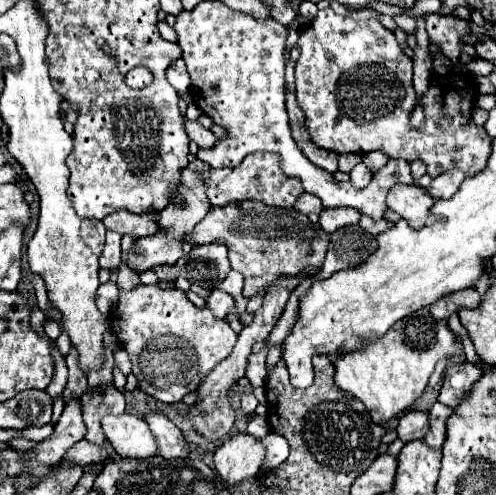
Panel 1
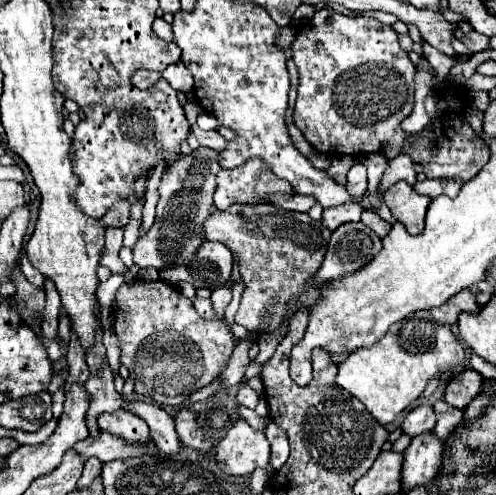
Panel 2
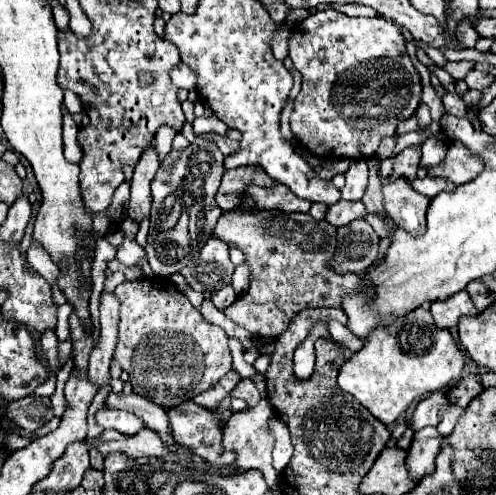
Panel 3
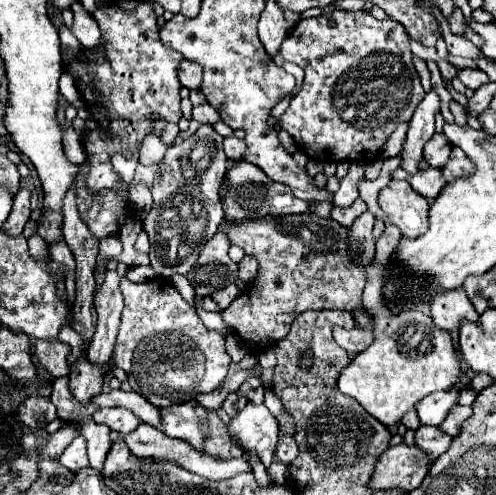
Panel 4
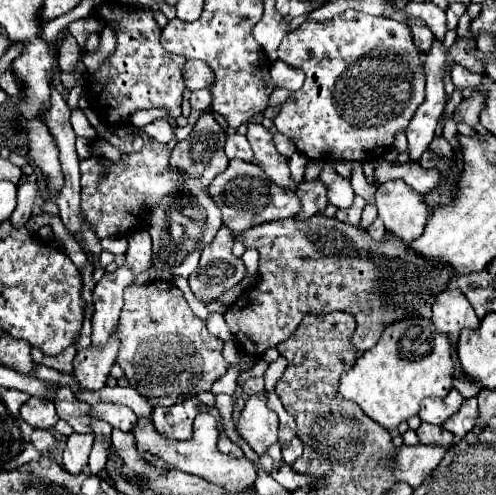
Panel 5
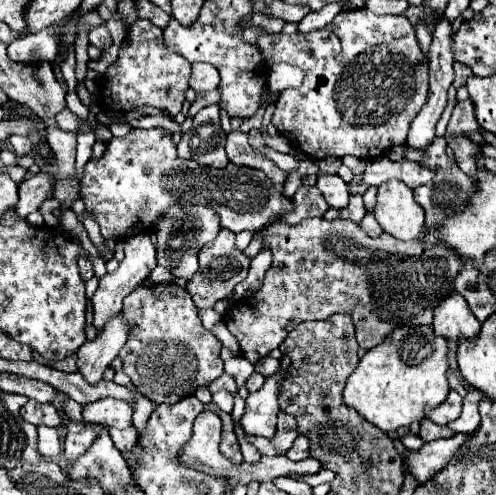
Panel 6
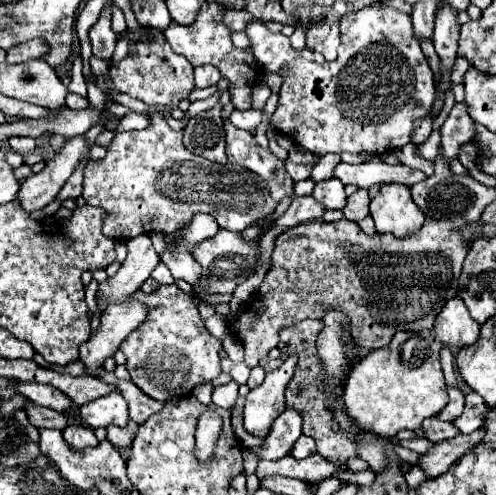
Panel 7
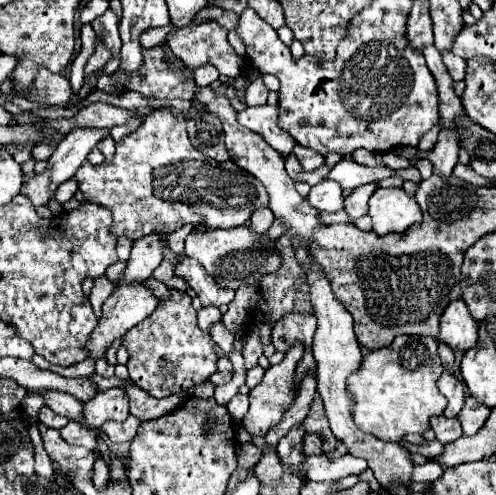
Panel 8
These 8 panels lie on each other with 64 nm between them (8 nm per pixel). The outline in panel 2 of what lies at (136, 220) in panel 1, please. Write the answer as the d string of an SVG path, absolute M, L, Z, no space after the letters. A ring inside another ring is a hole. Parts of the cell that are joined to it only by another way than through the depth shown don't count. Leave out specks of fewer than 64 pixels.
M126 200L116 202L102 218L102 224L106 228L126 228L130 222L130 203Z

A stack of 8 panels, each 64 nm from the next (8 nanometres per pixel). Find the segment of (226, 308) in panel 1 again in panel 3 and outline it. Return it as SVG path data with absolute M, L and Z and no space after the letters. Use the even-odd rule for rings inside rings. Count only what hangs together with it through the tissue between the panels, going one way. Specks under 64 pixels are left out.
M228 284L228 286L224 286L222 290L218 290L218 292L214 292L214 294L212 294L212 302L214 302L214 306L216 306L218 310L228 308L234 300L236 300L236 294L234 294L234 288L232 288L230 284Z

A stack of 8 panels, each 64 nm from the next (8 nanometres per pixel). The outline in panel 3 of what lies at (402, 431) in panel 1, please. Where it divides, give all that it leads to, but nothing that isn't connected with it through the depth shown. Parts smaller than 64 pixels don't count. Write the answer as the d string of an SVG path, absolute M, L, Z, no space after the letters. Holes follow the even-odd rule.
M432 392L432 396L424 398L422 402L418 402L414 414L412 414L412 430L418 432L420 428L424 426L438 426L440 422L440 416L438 416L438 410L442 406L448 404L448 398L440 392Z

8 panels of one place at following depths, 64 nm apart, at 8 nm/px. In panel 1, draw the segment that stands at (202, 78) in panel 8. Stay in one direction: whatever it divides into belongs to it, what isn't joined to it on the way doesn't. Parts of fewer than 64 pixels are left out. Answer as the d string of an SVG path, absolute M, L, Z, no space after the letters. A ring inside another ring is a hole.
M182 58L176 60L172 66L168 66L166 78L168 78L168 82L176 88L178 94L188 92L188 88L190 88L190 76L188 76L188 72L186 72L186 64L184 64Z

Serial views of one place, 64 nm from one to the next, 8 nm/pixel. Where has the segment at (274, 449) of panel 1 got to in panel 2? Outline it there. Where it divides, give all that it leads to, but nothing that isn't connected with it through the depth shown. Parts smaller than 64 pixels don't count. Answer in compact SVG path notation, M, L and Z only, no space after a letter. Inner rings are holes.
M274 422L268 424L266 428L266 436L270 440L270 464L274 466L274 470L278 470L290 456L290 446L288 446L288 436L282 428L278 428Z

